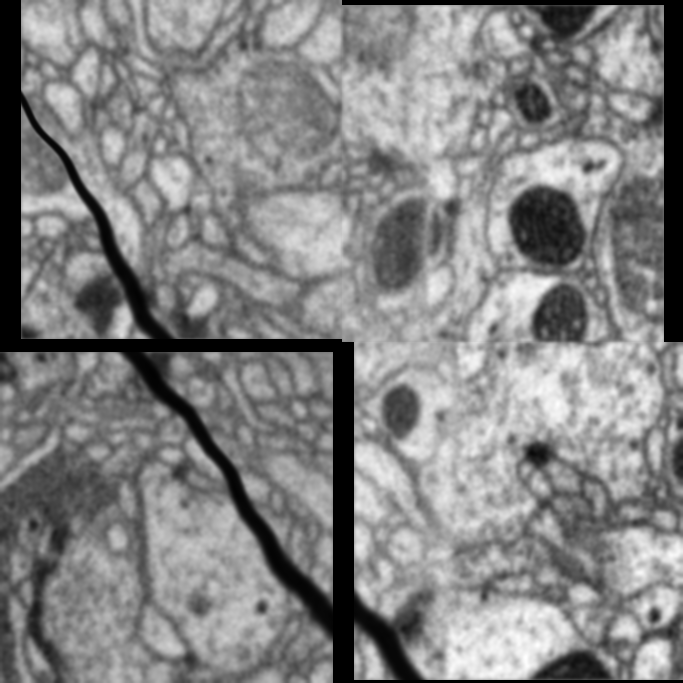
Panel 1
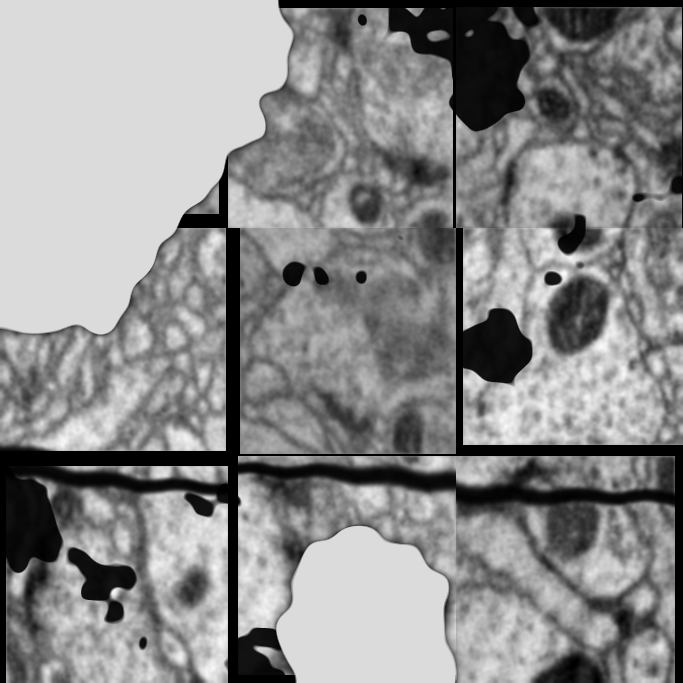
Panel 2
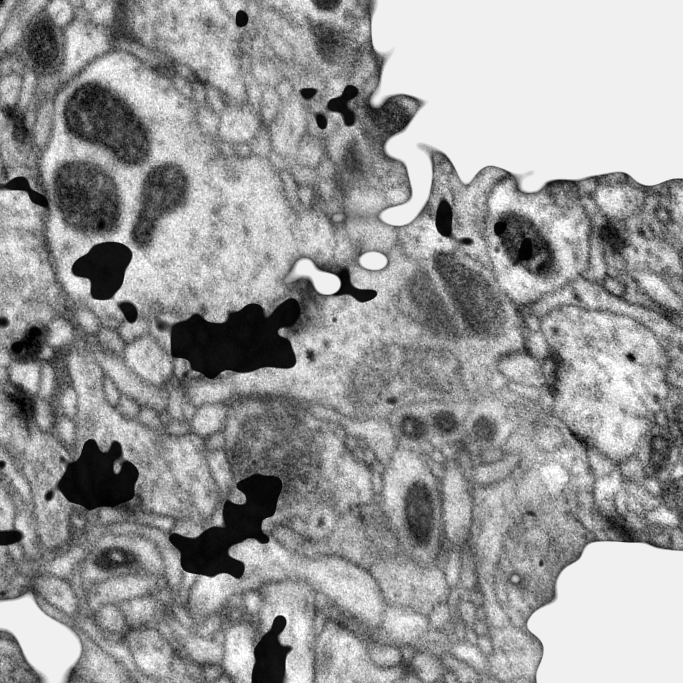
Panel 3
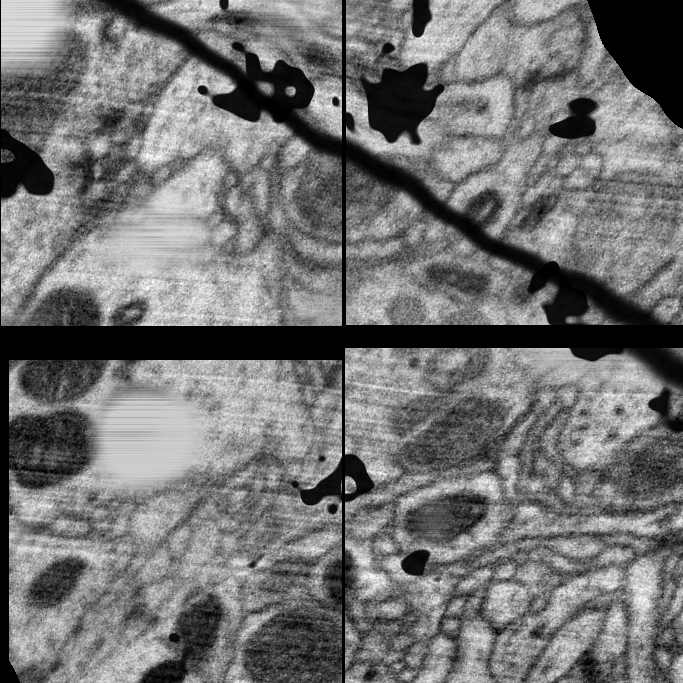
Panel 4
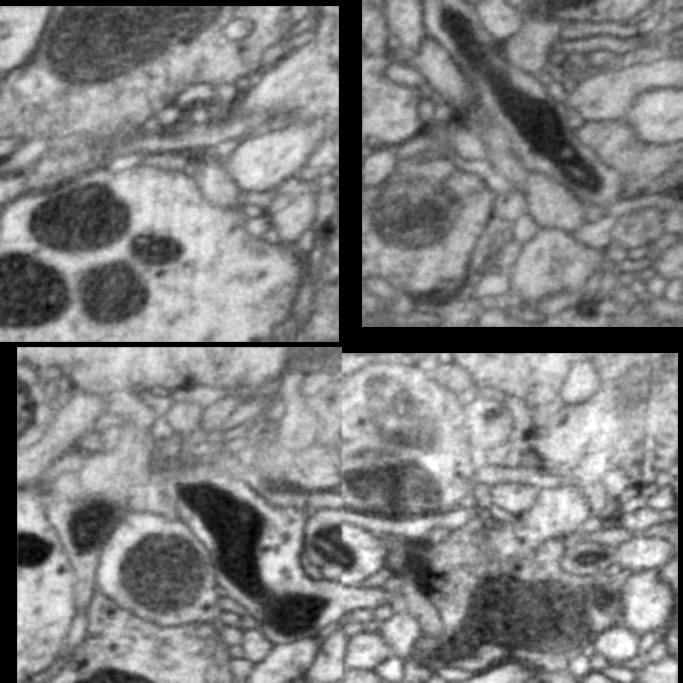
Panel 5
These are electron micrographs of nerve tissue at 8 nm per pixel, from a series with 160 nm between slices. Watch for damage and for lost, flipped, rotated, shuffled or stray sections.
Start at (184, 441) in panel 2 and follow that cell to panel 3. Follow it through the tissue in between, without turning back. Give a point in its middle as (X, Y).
(143, 357)

